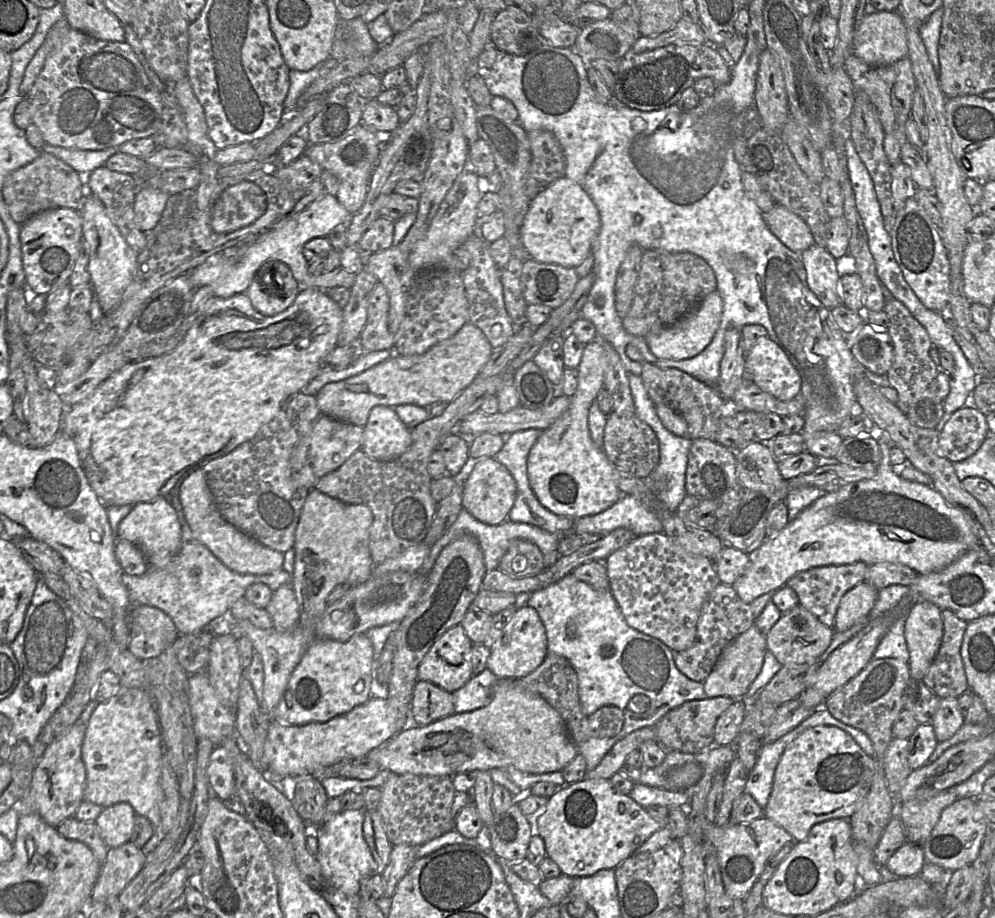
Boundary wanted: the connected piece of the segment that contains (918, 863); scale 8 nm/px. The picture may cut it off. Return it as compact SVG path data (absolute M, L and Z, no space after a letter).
M906 841L886 863L886 867L900 878L920 875L926 863L923 845Z

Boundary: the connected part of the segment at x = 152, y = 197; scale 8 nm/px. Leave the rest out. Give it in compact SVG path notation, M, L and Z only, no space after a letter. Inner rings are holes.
M138 188L134 202L134 222L138 229L150 232L157 226L169 196L155 188Z

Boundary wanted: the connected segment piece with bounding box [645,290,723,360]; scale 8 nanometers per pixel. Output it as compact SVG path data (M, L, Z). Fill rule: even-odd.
M717 290L705 296L697 306L673 325L645 337L650 351L659 359L684 360L701 353L712 341L720 324L723 300Z

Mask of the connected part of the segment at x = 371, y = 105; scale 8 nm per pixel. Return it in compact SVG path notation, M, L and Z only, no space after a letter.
M377 99L365 101L361 124L384 136L394 131L401 123L396 108L381 104Z

